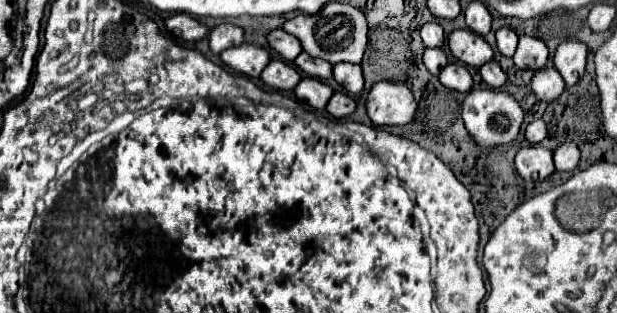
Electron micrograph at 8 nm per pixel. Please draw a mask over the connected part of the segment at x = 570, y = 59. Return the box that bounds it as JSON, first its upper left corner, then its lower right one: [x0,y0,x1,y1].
[555,40,587,86]

